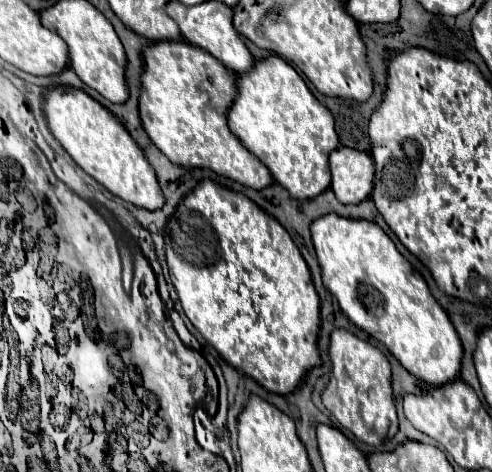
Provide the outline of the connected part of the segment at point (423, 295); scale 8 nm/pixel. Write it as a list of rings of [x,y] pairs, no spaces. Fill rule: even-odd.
[[[323,215],[311,223],[315,253],[325,289],[337,297],[341,311],[359,329],[381,341],[389,353],[419,381],[445,385],[459,375],[463,347],[447,313],[437,305],[425,279],[397,251],[393,239],[371,221]],[[361,283],[371,285],[383,299],[383,313],[375,315],[361,301]]]

